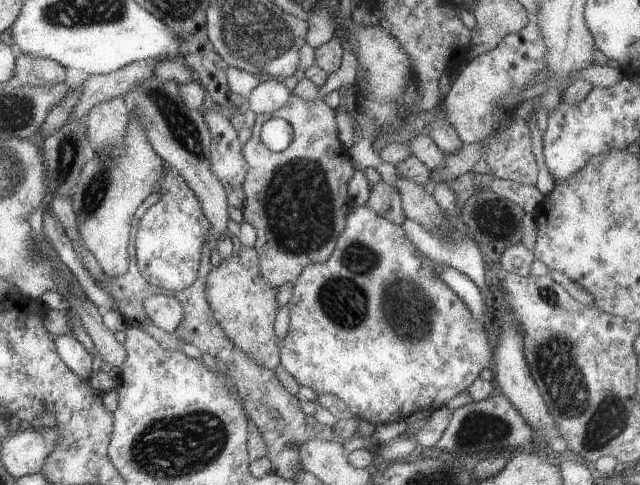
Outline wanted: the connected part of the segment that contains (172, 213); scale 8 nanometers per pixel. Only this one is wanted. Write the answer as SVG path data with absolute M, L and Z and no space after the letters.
M168 166L156 191L161 194L160 200L150 206L138 221L135 263L152 286L179 291L194 282L201 261L201 246L210 232L209 224L186 181Z

